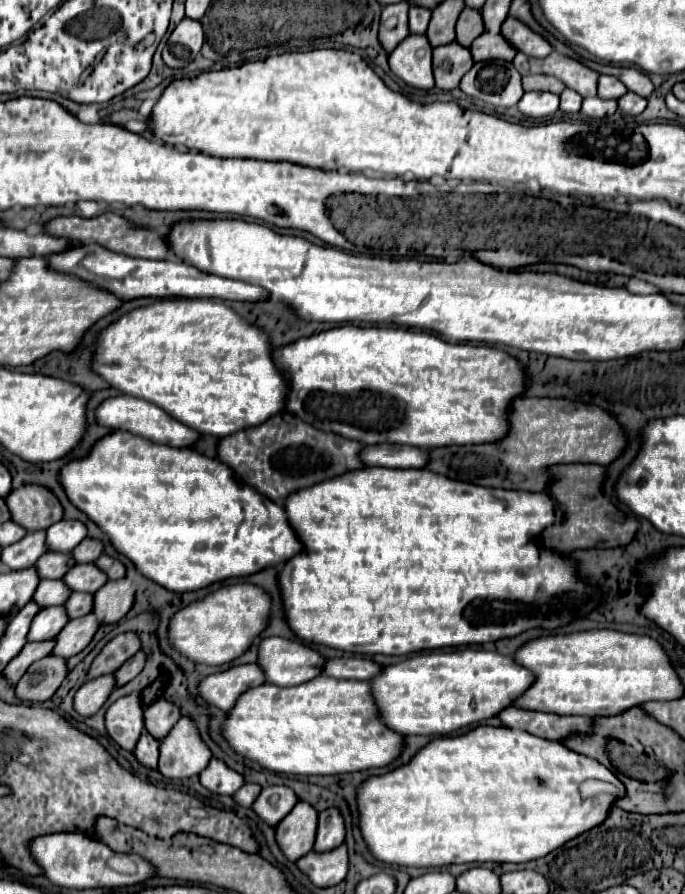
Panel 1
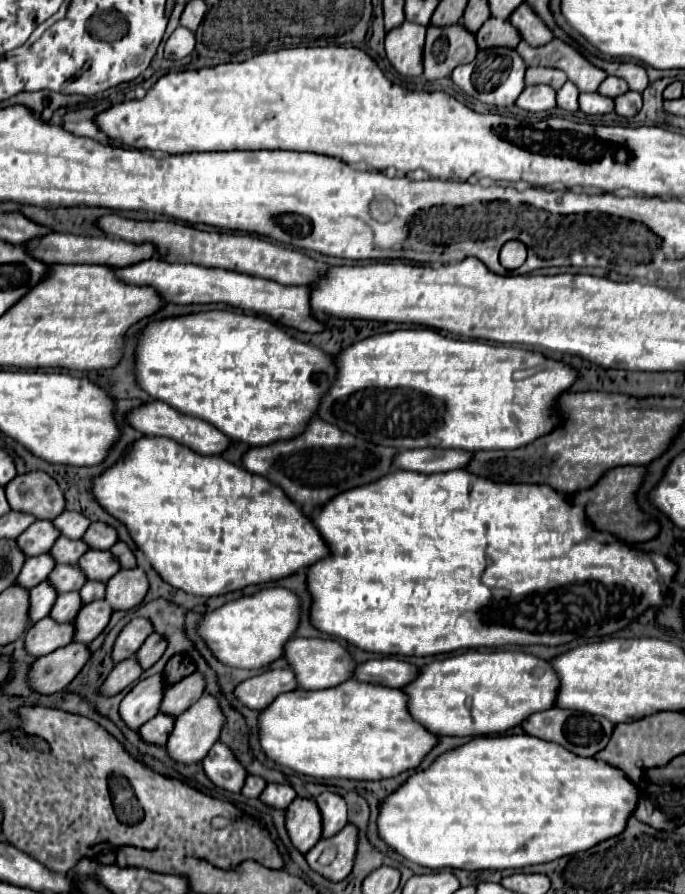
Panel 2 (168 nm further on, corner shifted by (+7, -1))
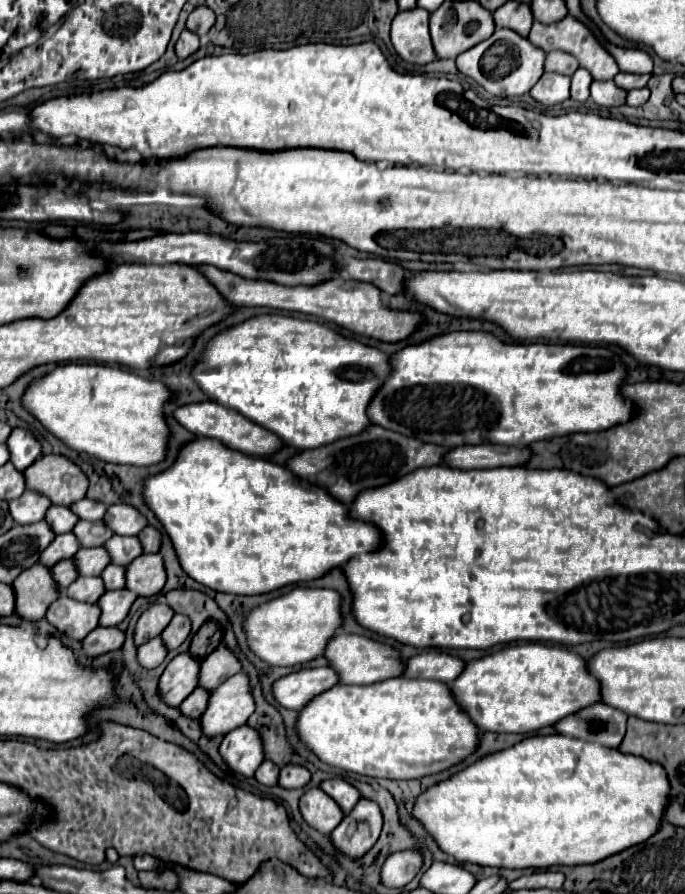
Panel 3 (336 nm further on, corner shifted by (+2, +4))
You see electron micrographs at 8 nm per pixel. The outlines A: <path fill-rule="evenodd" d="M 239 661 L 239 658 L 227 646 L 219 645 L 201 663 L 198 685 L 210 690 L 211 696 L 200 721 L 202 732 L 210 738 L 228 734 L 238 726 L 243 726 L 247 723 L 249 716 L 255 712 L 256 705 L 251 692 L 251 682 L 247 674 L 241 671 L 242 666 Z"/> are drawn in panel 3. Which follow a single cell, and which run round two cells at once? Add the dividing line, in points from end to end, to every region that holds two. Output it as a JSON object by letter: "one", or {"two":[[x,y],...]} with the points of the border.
{"A":{"two":[[240,671],[225,679],[211,691]]}}

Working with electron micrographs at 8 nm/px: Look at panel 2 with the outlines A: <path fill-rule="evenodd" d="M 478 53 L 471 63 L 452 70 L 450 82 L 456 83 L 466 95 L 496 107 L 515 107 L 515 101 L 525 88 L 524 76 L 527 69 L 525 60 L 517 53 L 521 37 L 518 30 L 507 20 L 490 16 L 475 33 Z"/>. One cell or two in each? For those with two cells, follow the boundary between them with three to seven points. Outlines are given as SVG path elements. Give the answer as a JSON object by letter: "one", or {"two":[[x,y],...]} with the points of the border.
{"A":{"two":[[479,50],[496,46],[514,48],[516,50]]}}

